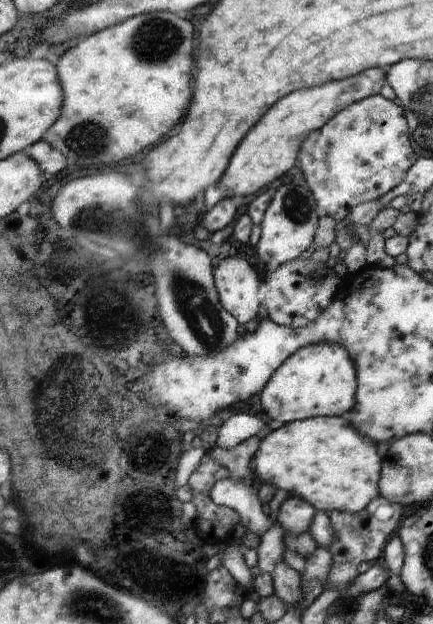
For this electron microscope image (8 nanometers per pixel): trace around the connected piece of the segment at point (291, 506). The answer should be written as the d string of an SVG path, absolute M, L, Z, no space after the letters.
M282 496L282 508L278 514L278 524L284 526L286 532L292 534L304 534L312 528L314 518L318 514L316 506L312 506L306 498L300 496Z

